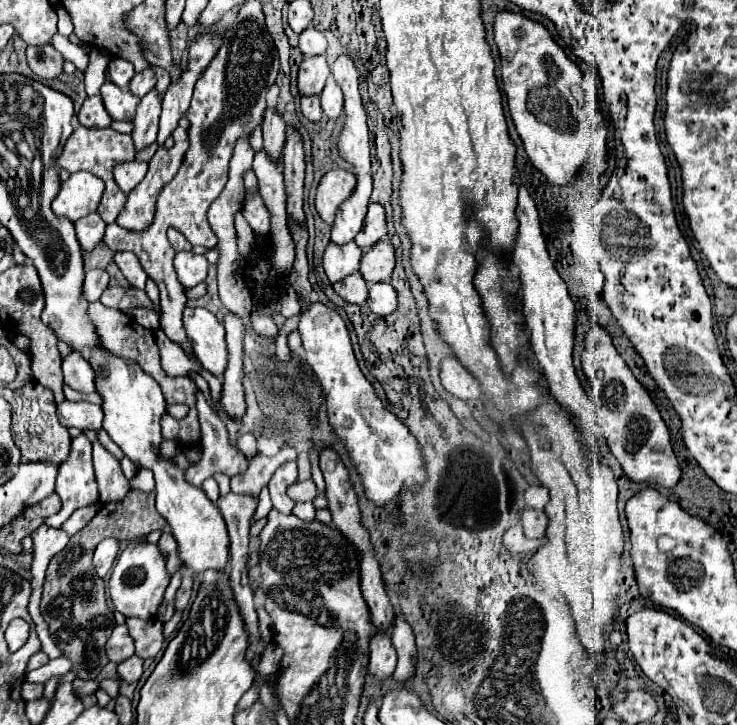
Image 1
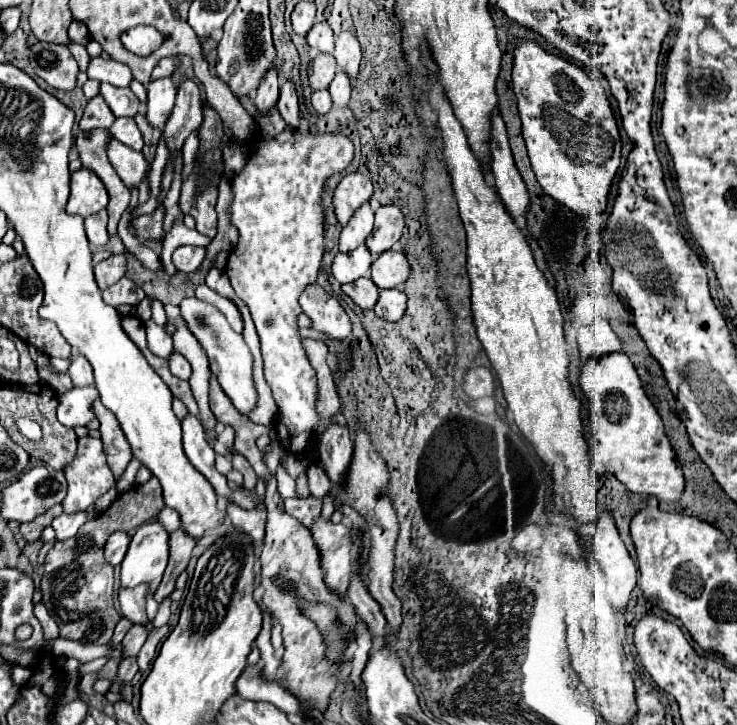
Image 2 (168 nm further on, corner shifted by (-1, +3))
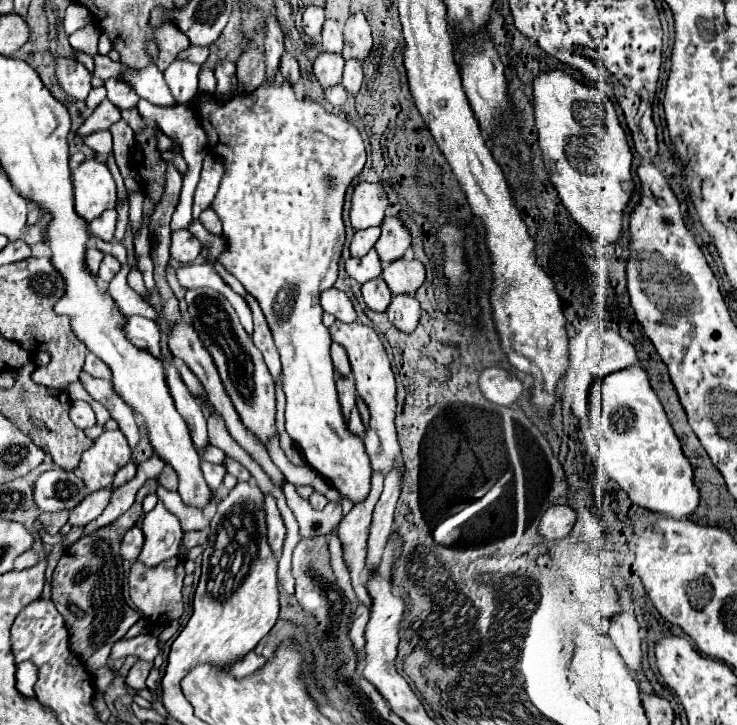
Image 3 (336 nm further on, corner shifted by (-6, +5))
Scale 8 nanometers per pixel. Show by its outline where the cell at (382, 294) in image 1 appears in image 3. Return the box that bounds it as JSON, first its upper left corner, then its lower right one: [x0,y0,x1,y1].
[388,294,420,334]

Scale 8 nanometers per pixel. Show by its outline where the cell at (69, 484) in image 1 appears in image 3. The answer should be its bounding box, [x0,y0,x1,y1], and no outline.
[78,430,132,492]

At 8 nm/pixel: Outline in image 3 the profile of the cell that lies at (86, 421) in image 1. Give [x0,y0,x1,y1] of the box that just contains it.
[70,400,96,430]

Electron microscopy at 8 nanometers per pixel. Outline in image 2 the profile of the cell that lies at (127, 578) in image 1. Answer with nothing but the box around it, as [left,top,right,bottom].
[121,520,169,620]

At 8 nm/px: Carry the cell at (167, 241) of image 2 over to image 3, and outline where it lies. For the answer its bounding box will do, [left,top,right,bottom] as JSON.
[138,100,208,228]

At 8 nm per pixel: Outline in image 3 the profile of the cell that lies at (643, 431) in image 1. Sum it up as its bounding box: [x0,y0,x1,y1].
[590,364,700,518]

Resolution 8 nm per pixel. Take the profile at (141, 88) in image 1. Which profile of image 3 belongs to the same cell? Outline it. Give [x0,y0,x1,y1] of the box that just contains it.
[178,46,210,66]

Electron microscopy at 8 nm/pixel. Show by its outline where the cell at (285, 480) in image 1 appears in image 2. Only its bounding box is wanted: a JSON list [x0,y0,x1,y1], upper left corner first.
[284,496,322,530]

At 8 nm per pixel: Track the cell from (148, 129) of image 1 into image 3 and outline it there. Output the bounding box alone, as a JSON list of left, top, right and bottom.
[164,60,200,104]

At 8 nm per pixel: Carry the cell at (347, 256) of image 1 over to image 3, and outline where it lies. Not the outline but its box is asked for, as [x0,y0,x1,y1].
[346,250,382,284]

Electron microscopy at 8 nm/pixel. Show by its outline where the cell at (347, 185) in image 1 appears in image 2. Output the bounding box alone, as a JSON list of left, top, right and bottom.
[333,174,373,224]

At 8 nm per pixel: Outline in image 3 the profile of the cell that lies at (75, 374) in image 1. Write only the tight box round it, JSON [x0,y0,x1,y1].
[84,352,112,380]

